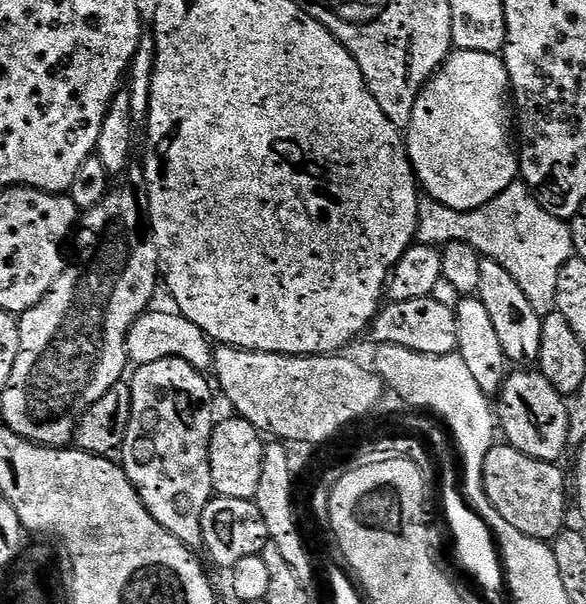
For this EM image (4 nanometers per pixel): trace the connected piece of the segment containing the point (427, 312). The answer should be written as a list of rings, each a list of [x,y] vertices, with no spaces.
[[[431,295],[424,298],[412,299],[406,302],[393,302],[387,304],[374,318],[373,325],[368,330],[368,337],[374,340],[375,346],[380,345],[403,345],[413,353],[424,355],[436,355],[437,357],[449,357],[458,349],[457,341],[457,315],[449,305],[438,305],[437,296]]]

